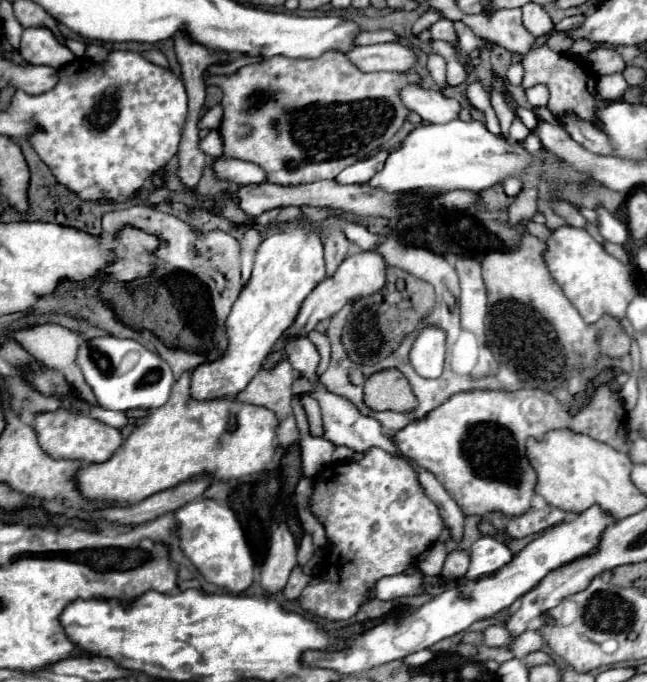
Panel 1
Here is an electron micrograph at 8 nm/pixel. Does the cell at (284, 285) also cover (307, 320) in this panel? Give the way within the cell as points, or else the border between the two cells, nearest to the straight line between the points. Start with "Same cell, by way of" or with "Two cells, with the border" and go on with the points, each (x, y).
Two cells, with the border (262, 369), (265, 356), (274, 350), (277, 340), (298, 316), (301, 304), (305, 301), (305, 298), (326, 277)

